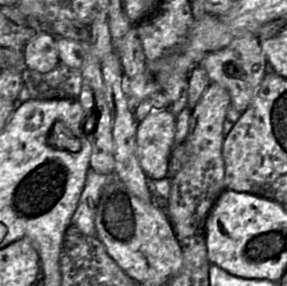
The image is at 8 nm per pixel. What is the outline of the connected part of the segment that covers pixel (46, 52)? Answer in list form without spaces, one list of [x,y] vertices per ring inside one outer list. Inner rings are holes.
[[[48,29],[38,30],[35,37],[25,46],[26,67],[40,73],[47,73],[59,62],[56,37]]]

